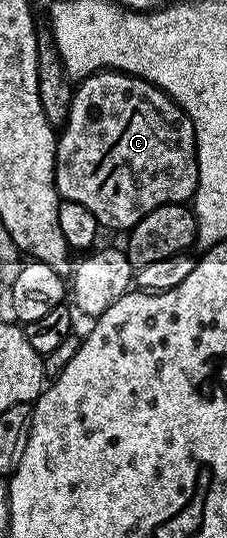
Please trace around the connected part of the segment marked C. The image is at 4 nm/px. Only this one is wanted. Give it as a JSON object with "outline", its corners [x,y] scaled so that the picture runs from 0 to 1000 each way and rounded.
{"outline":[[[493,128],[423,132],[335,156],[322,186],[304,197],[304,217],[286,234],[264,238],[251,260],[251,297],[242,299],[242,344],[251,361],[269,364],[273,372],[335,374],[344,381],[401,388],[401,396],[419,396],[432,416],[449,424],[485,422],[498,429],[564,433],[581,429],[608,411],[648,403],[648,396],[740,377],[828,379],[868,361],[868,249],[850,238],[850,227],[837,225],[828,210],[749,177],[705,169],[648,149],[612,147],[599,139],[555,139],[546,132]]]}

